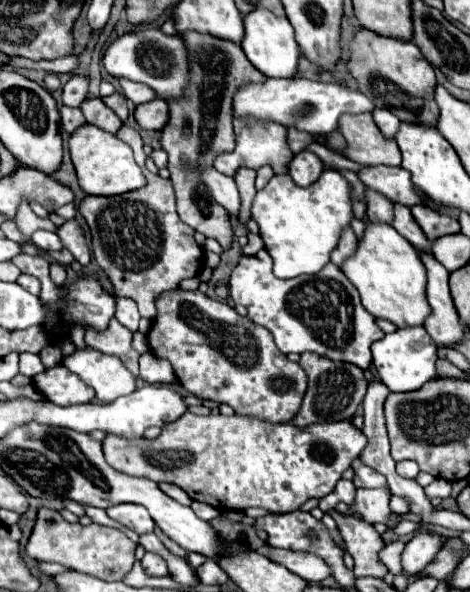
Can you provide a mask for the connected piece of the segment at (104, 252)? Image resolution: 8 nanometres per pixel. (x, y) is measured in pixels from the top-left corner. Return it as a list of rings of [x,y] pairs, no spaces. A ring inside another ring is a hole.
[[[124,124],[116,132],[116,138],[134,148],[134,158],[138,158],[138,166],[142,166],[148,184],[140,190],[112,198],[86,196],[80,204],[80,212],[90,226],[94,258],[108,274],[116,296],[132,298],[138,304],[142,318],[154,318],[154,298],[160,292],[176,290],[184,278],[198,276],[204,264],[204,250],[196,244],[194,230],[176,214],[172,182],[146,170],[140,134]]]

